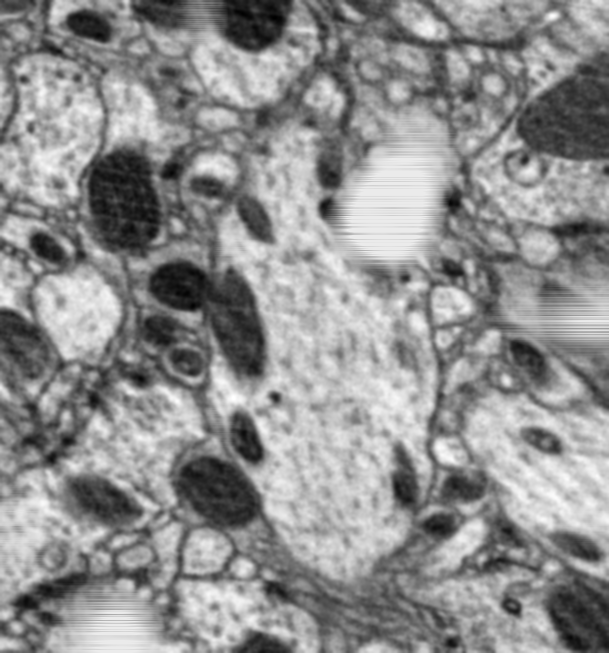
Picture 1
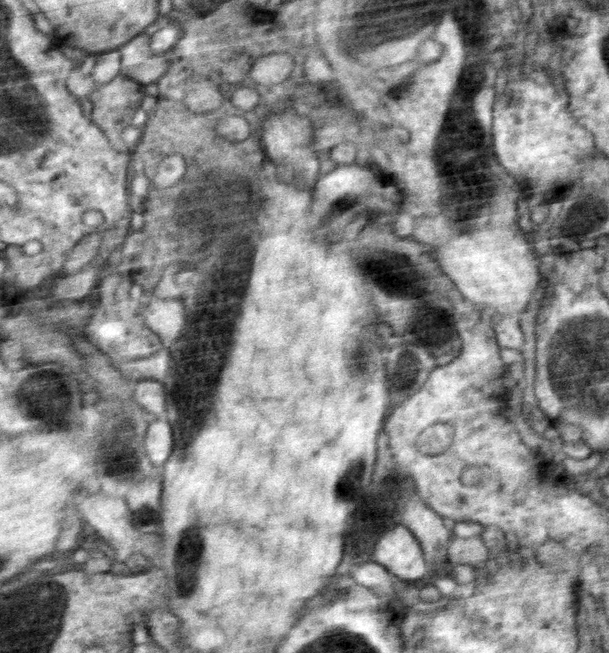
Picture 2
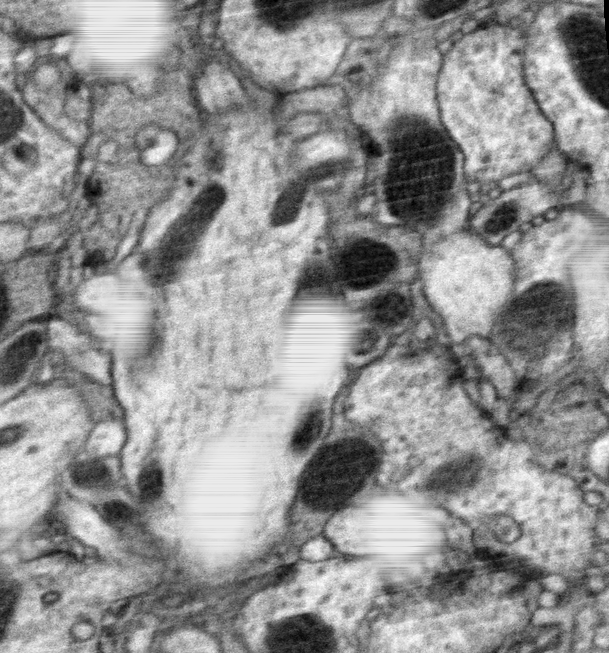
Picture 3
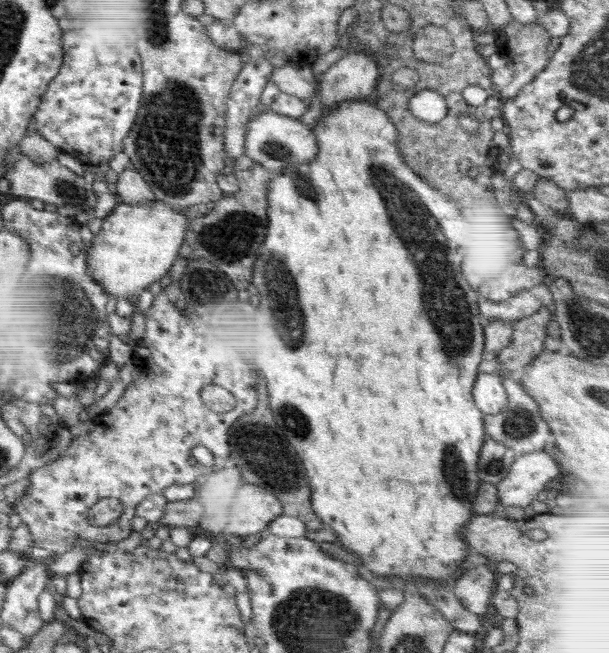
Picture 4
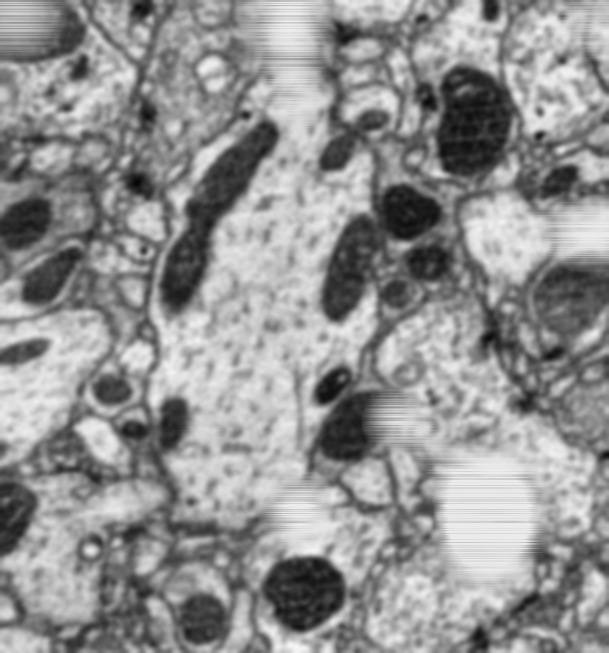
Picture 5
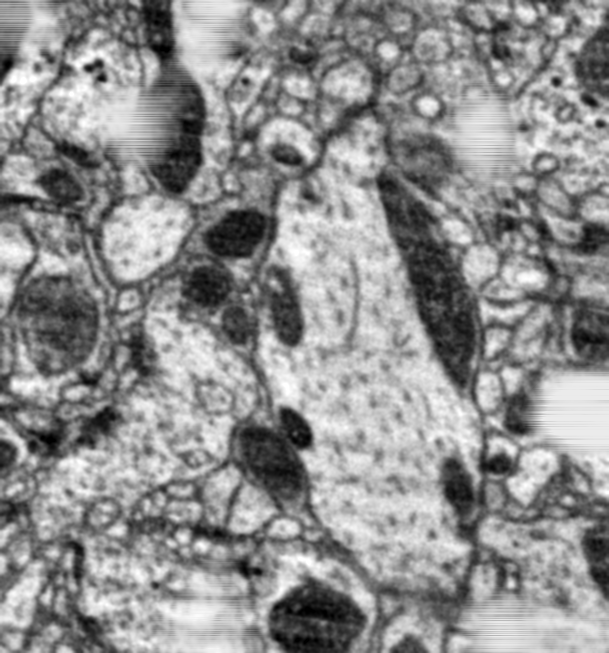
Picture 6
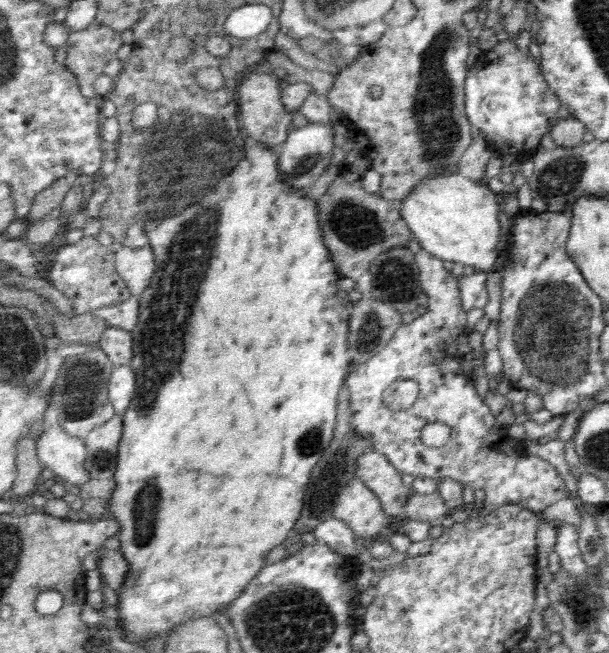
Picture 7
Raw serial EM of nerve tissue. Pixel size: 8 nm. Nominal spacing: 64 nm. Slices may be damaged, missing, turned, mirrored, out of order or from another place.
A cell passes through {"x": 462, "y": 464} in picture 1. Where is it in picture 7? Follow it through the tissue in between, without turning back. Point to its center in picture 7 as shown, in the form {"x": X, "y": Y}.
{"x": 121, "y": 383}

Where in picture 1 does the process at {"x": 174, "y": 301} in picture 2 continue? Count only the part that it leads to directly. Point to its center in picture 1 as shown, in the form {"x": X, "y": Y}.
{"x": 450, "y": 304}

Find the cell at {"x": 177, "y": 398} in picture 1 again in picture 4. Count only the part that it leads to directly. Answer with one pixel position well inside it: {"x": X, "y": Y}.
{"x": 141, "y": 447}

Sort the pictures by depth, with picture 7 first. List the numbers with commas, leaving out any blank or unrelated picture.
7, 2, 6, 4, 5, 3, 1

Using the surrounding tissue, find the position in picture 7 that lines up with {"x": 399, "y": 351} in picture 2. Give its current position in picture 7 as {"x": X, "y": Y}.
{"x": 364, "y": 307}

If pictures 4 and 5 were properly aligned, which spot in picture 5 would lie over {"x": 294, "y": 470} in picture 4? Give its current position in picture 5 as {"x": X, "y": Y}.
{"x": 330, "y": 440}

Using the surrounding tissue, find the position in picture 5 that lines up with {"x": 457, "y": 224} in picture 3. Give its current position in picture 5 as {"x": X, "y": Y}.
{"x": 506, "y": 186}

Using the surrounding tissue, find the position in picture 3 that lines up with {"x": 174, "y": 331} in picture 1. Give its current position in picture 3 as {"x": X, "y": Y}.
{"x": 375, "y": 310}

